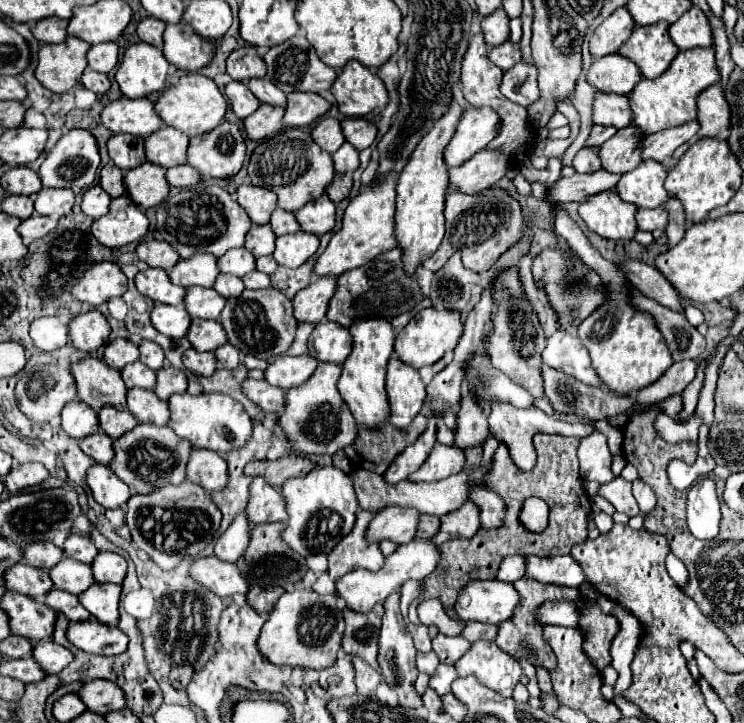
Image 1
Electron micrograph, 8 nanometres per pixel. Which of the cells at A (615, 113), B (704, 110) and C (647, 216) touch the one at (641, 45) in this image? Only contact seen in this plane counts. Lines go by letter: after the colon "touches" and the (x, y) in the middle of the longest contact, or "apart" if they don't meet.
A: apart
B: apart
C: apart

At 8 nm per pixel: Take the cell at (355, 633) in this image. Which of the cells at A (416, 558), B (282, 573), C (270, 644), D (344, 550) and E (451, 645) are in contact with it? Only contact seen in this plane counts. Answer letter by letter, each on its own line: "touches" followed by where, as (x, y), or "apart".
A: touches (357, 611)
B: apart
C: touches (344, 625)
D: apart
E: apart

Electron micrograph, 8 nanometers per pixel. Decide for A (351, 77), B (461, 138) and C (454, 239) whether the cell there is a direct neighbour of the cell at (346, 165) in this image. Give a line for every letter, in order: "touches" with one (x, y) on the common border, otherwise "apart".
A: apart
B: apart
C: apart

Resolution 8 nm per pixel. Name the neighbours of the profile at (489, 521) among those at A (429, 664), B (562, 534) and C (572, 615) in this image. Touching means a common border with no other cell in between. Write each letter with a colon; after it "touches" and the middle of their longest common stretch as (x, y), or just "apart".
A: apart
B: touches (503, 505)
C: apart

